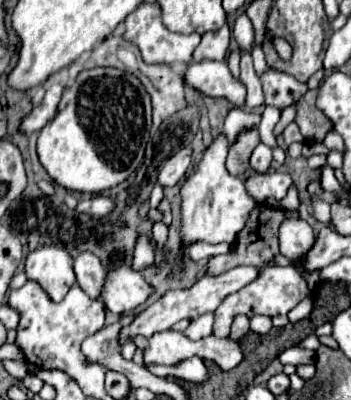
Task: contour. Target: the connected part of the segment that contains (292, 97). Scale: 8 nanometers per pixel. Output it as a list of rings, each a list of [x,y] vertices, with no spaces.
[[[268,68],[262,76],[262,86],[264,86],[264,96],[268,106],[276,106],[280,112],[292,104],[296,104],[304,94],[306,94],[306,84],[298,82],[294,76]]]

